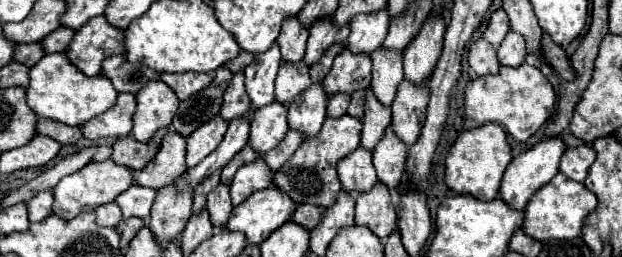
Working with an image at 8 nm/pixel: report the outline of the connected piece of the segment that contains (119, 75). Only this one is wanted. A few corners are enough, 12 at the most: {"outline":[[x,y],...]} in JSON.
{"outline":[[125,55],[103,61],[103,75],[117,91],[139,93],[147,81],[159,79],[149,65]]}

